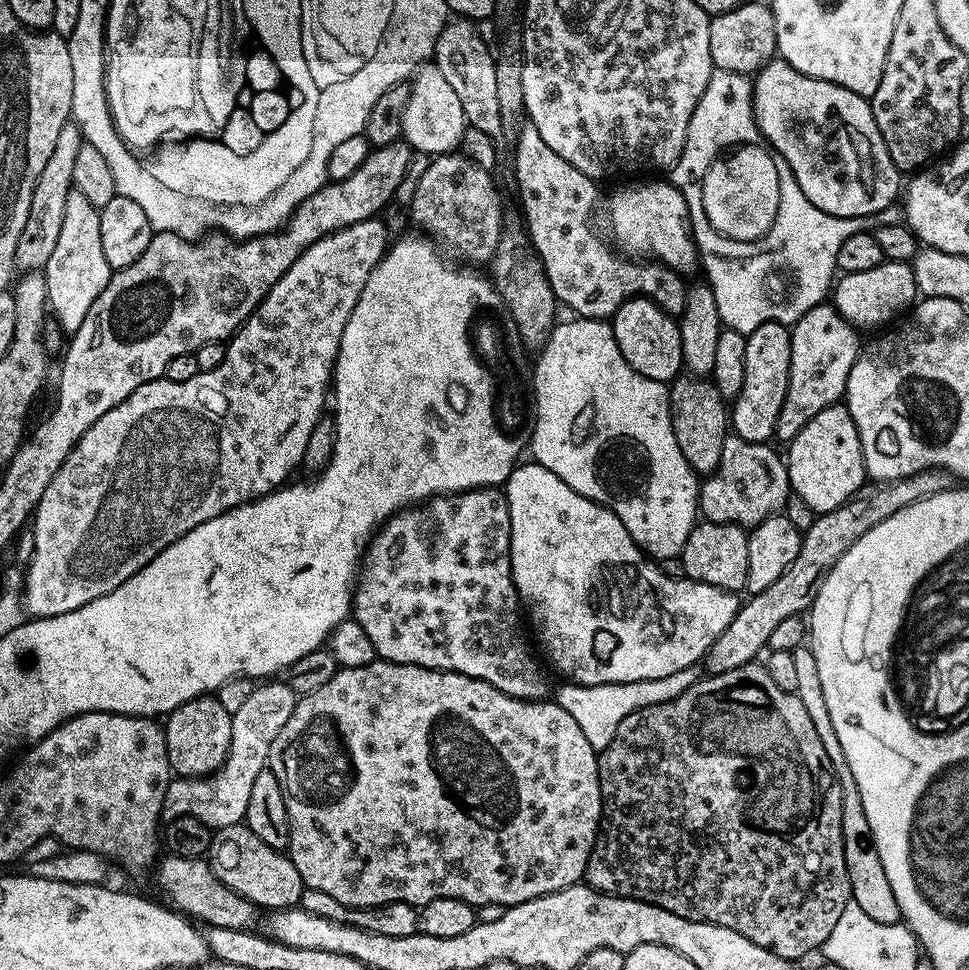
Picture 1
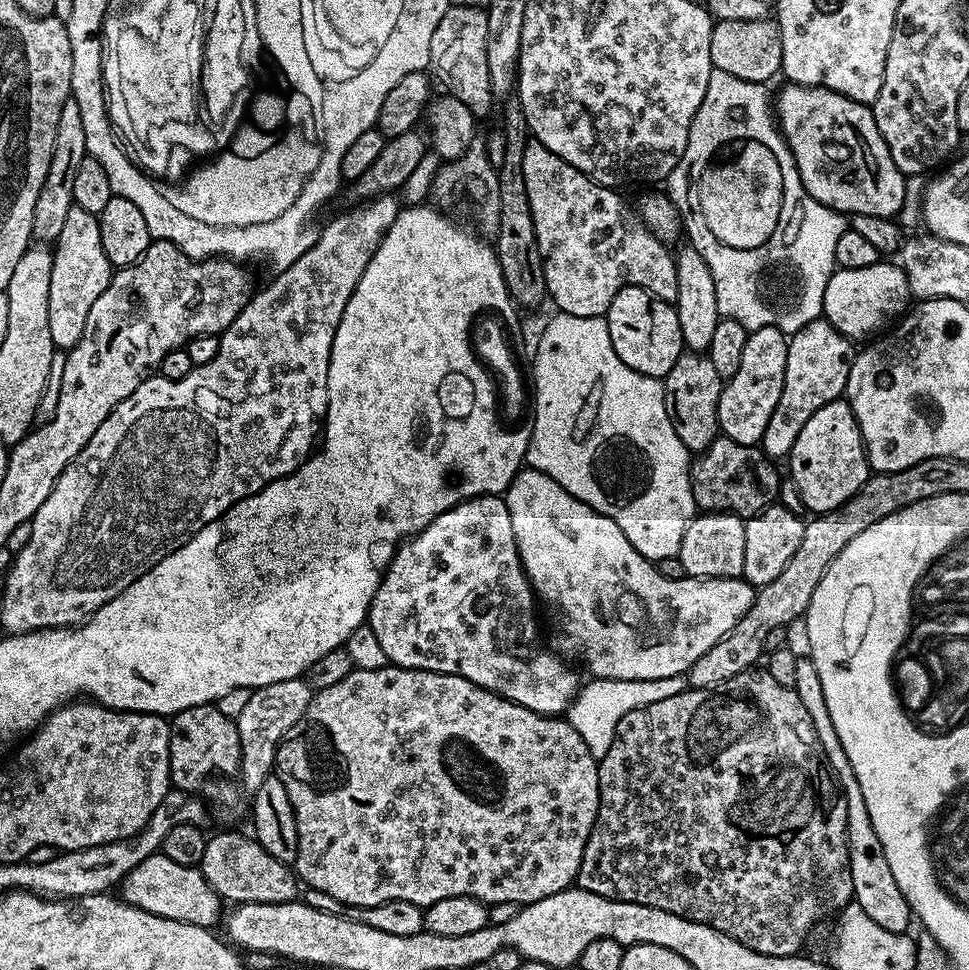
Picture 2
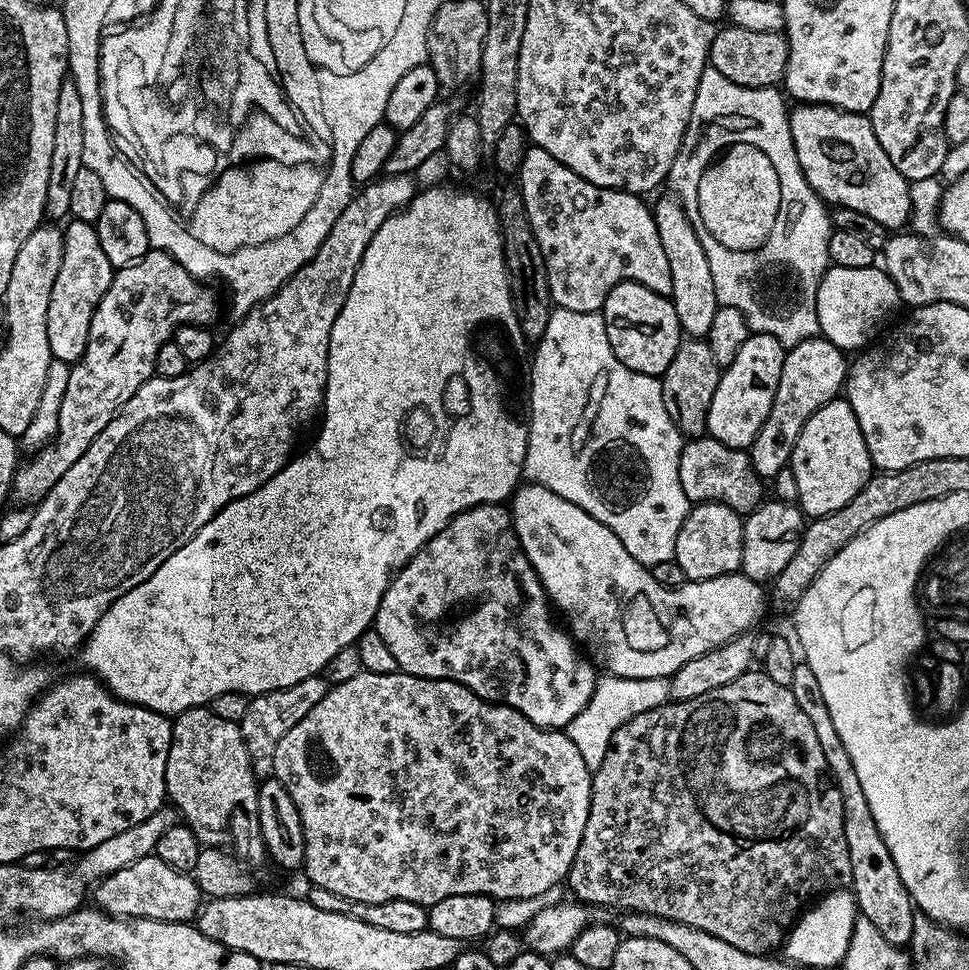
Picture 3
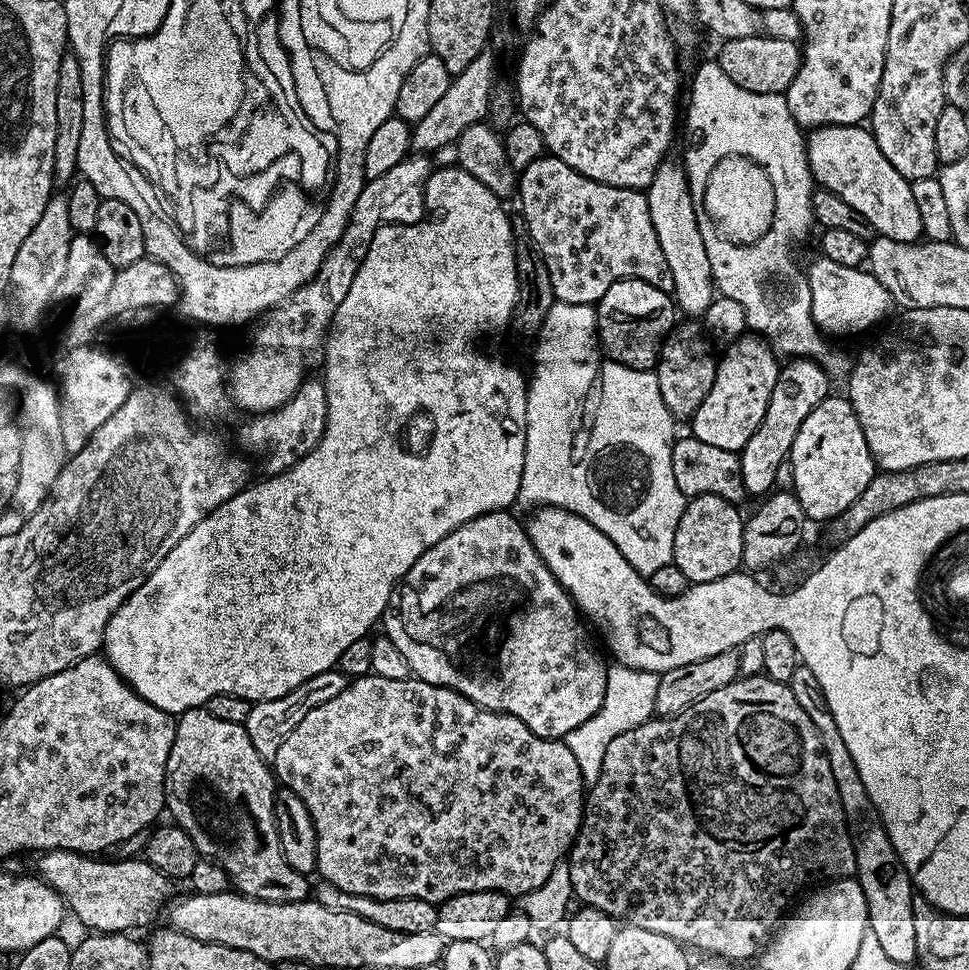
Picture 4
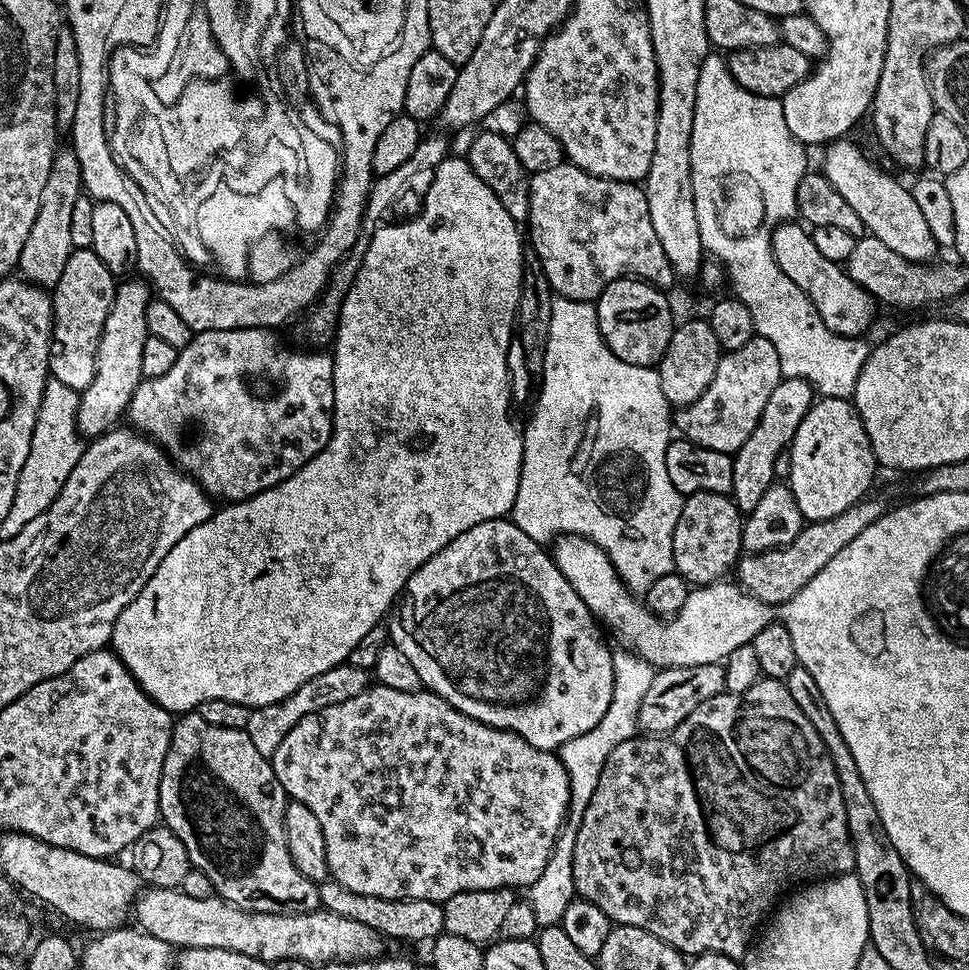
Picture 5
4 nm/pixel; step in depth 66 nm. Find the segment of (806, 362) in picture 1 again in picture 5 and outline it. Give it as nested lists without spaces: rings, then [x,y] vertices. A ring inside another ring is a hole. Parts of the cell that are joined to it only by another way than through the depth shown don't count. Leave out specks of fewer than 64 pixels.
[[[785,376],[780,379],[778,386],[774,386],[774,394],[770,394],[770,402],[766,402],[766,407],[762,409],[762,418],[758,418],[758,426],[750,430],[750,438],[746,438],[746,442],[742,442],[742,446],[732,456],[734,482],[730,495],[741,513],[752,512],[762,499],[762,494],[770,490],[776,480],[774,461],[778,454],[790,448],[798,426],[802,426],[802,418],[806,418],[813,403],[814,389],[802,378]]]

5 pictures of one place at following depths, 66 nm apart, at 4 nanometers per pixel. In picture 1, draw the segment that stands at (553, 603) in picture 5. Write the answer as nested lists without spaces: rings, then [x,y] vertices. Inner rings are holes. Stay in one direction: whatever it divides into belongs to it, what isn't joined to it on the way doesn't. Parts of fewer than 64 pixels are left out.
[[[496,486],[473,488],[470,492],[457,492],[434,496],[427,501],[424,516],[415,507],[405,508],[396,513],[377,531],[372,537],[372,543],[368,545],[363,557],[362,567],[358,573],[358,579],[352,598],[352,612],[354,619],[366,630],[370,642],[374,642],[374,650],[381,660],[398,662],[399,664],[413,664],[423,668],[439,668],[442,672],[457,672],[473,676],[479,680],[490,682],[502,694],[510,694],[519,700],[542,700],[549,695],[548,680],[540,669],[538,661],[532,657],[528,649],[528,640],[524,637],[524,628],[520,625],[522,620],[522,605],[520,595],[516,593],[516,583],[512,577],[512,531],[510,530],[510,510],[508,499],[503,491]]]

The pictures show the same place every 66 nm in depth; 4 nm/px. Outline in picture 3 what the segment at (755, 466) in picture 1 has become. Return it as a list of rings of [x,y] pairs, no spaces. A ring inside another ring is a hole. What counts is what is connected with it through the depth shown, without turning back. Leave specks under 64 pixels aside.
[[[707,434],[689,439],[678,458],[678,482],[693,505],[725,504],[747,514],[765,499],[765,481],[757,476],[751,455],[745,449],[731,448]]]

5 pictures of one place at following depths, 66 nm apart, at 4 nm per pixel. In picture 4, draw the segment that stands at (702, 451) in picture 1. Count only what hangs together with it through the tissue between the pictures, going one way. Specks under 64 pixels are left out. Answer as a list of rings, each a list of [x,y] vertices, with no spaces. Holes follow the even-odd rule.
[[[684,323],[668,337],[654,369],[658,378],[658,390],[662,390],[662,402],[666,402],[676,418],[690,418],[696,413],[698,406],[702,406],[706,394],[710,394],[710,386],[714,386],[718,363],[717,353],[712,353],[713,341],[707,331],[699,323]]]

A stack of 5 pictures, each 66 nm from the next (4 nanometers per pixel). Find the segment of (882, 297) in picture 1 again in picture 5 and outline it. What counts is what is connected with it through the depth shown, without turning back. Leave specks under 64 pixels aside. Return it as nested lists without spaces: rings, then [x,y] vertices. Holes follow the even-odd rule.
[[[789,222],[779,224],[772,231],[772,253],[786,278],[810,298],[814,310],[826,322],[829,333],[833,336],[855,336],[857,338],[865,335],[864,331],[872,324],[876,316],[877,301],[858,282],[848,277],[847,271],[841,265],[830,262],[830,258],[822,258],[818,246],[814,246],[811,231],[803,223]]]

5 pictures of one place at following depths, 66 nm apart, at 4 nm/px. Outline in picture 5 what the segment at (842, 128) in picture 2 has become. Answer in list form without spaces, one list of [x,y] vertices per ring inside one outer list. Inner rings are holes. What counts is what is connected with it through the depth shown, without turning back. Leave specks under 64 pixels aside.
[[[848,138],[834,140],[823,149],[822,171],[830,186],[834,186],[834,190],[838,190],[846,202],[850,202],[858,218],[862,218],[865,229],[886,242],[894,254],[902,254],[902,258],[917,262],[931,261],[935,257],[932,255],[938,252],[938,245],[911,191],[905,186],[903,188],[890,173],[883,172],[858,145],[850,141]]]

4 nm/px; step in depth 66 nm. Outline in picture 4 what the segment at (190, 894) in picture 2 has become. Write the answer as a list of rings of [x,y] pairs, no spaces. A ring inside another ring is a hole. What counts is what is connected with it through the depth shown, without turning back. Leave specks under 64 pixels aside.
[[[45,852],[39,857],[35,871],[64,899],[72,912],[96,934],[127,933],[135,924],[144,924],[156,911],[163,909],[173,895],[173,885],[143,858],[104,860],[78,852]]]

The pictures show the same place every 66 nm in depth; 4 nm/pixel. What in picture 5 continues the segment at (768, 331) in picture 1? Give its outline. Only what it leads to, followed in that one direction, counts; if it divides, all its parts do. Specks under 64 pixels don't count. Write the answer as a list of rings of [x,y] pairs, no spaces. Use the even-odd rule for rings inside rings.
[[[755,335],[746,346],[738,346],[738,350],[724,352],[718,362],[718,371],[714,374],[714,382],[698,398],[698,402],[679,409],[674,424],[682,431],[683,439],[692,440],[698,446],[706,446],[710,450],[718,450],[735,454],[750,438],[750,430],[758,426],[758,418],[762,418],[762,409],[770,402],[770,394],[774,394],[774,386],[782,379],[778,350],[766,338]]]

